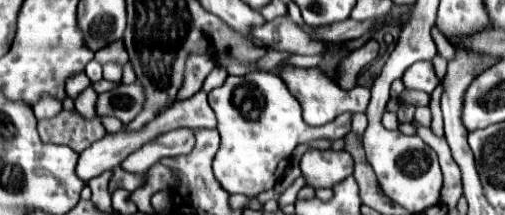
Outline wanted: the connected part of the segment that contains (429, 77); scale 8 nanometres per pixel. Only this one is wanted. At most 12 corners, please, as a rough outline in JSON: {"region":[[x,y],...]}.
{"region":[[417,61],[403,73],[405,89],[433,93],[431,61]]}

